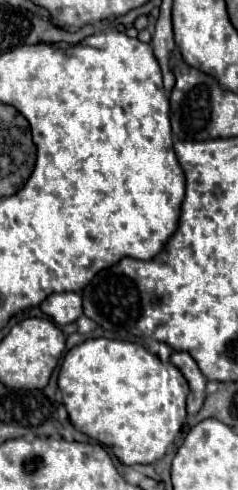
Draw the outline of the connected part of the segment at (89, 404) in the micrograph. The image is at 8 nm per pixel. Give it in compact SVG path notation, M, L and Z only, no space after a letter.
M99 337L87 339L85 343L73 347L63 359L59 371L59 389L73 427L89 435L91 439L97 439L101 445L109 447L123 465L147 465L159 461L165 455L167 447L179 435L187 417L185 399L189 393L189 383L181 375L181 371L177 371L173 363L161 363L157 355L129 341Z

